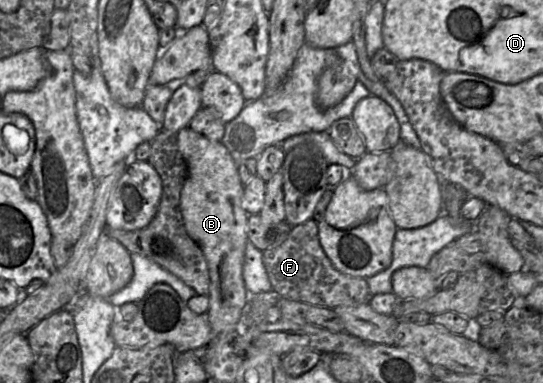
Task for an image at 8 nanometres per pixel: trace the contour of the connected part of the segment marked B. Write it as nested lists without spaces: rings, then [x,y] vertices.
[[[189,126],[177,133],[177,141],[188,167],[181,192],[181,213],[187,233],[200,246],[208,264],[210,294],[207,315],[216,338],[223,331],[235,331],[247,303],[243,266],[249,214],[242,208],[244,184],[238,166],[221,141],[211,140]]]

